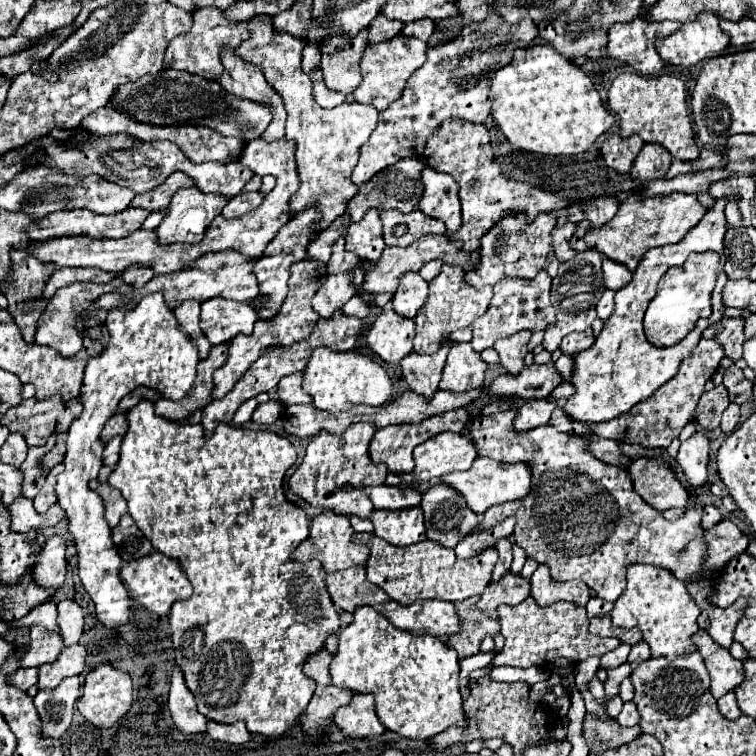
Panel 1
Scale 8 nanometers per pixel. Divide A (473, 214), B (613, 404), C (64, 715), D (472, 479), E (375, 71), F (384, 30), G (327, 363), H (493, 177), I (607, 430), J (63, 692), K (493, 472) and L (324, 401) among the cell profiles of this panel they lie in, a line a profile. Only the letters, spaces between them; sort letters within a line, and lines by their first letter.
A H
B
C J
D K
E
F
G L
I

